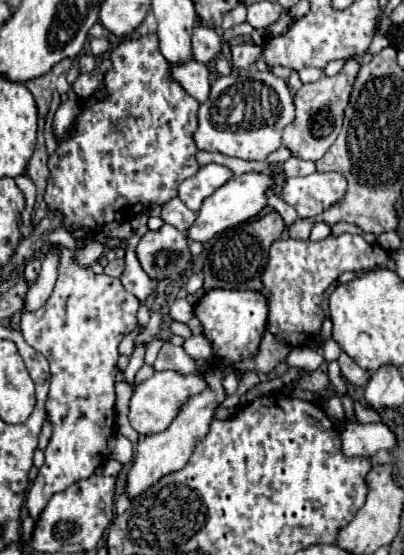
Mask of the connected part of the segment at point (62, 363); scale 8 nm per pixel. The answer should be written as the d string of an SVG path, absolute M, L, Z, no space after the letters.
M62 245L62 261L58 265L58 281L54 293L38 311L22 313L20 329L26 343L48 359L52 371L46 411L54 433L44 451L46 461L40 467L40 473L26 497L26 505L32 519L40 515L40 511L46 507L54 493L64 491L72 483L90 477L94 469L108 457L108 439L114 435L114 385L118 373L118 345L130 331L138 327L138 305L138 299L126 289L122 289L120 279L108 277L104 273L92 273L90 267L76 263L72 251Z

